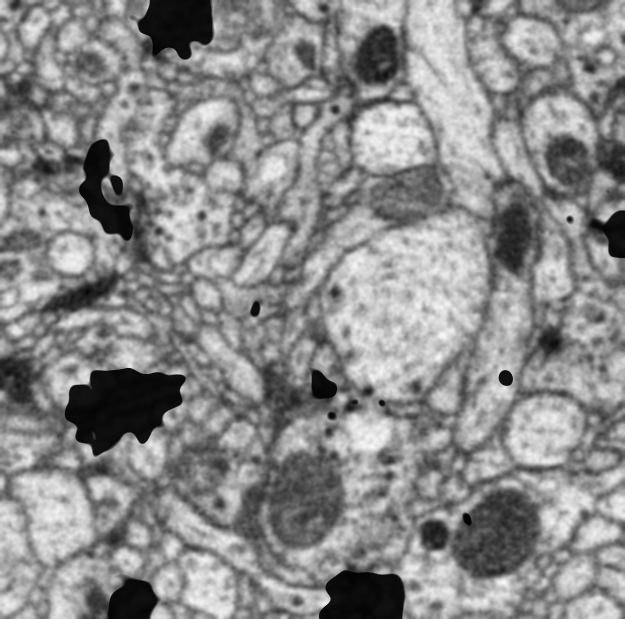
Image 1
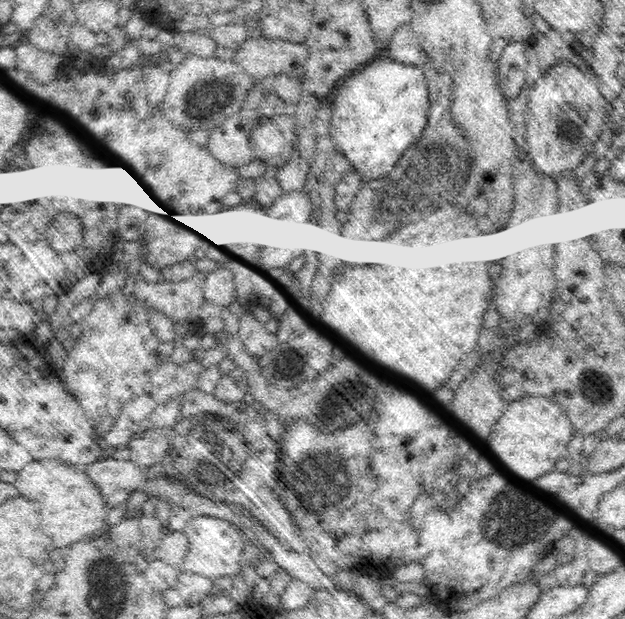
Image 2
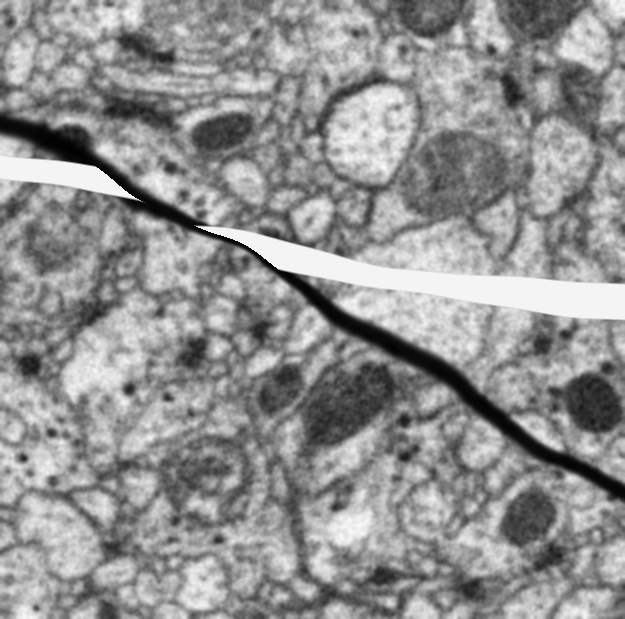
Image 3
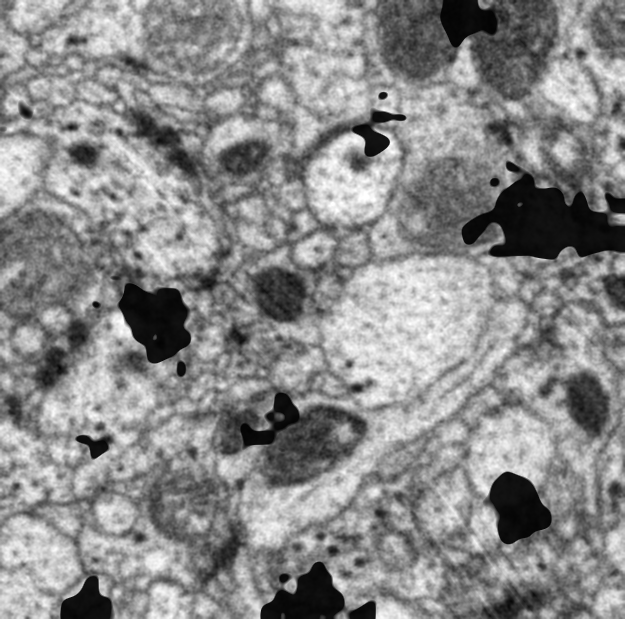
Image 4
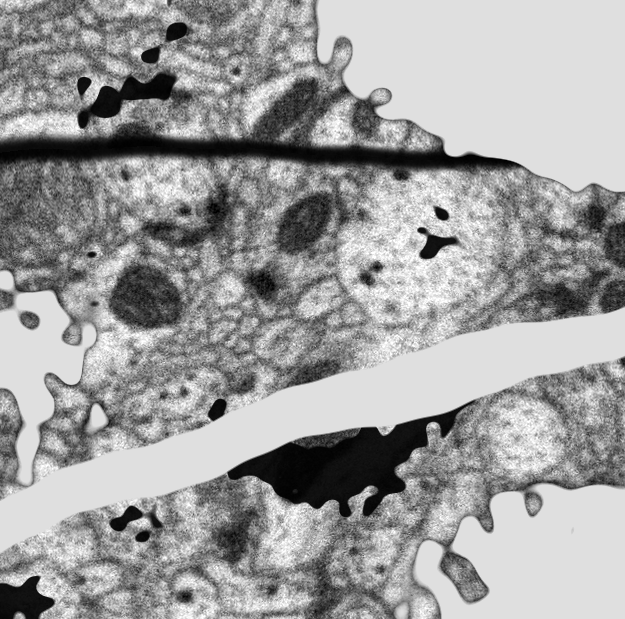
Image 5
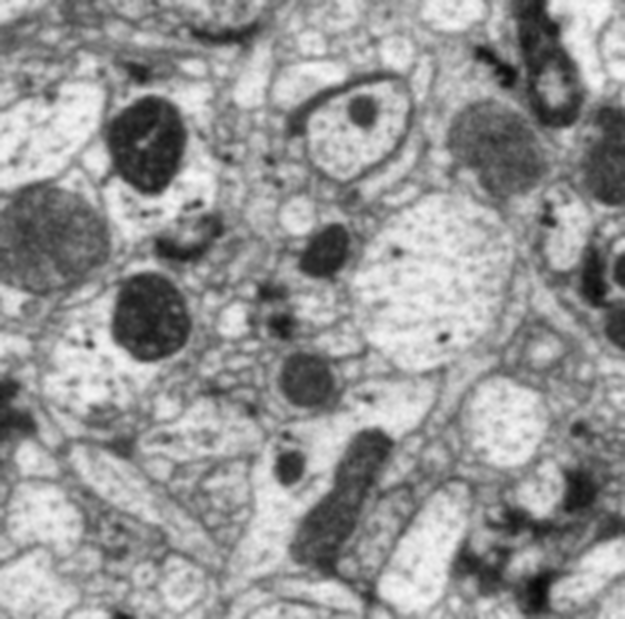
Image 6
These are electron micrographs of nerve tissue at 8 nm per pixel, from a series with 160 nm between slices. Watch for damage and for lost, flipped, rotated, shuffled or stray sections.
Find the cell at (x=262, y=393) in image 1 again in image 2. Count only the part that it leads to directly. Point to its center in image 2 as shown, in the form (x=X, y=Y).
(x=343, y=396)

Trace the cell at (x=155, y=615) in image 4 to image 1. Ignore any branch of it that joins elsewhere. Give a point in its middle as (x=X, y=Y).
(x=210, y=586)

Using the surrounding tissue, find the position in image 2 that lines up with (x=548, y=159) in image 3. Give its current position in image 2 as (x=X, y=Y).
(x=552, y=135)

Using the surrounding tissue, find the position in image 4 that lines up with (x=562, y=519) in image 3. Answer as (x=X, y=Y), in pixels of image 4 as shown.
(x=530, y=584)

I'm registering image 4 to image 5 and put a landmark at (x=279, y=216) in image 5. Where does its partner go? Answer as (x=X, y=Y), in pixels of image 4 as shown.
(x=269, y=283)

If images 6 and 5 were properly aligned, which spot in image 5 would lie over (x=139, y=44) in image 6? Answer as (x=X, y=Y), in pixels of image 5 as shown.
(x=135, y=52)

